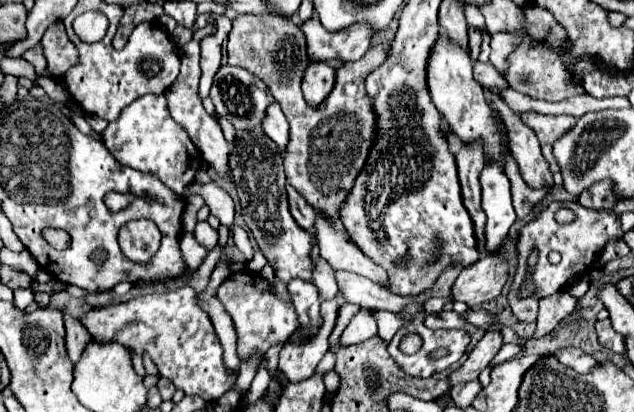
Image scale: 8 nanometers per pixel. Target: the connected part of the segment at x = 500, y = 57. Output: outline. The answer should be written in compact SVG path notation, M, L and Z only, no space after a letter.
M497 32L491 36L491 64L497 66L501 74L505 74L507 70L507 62L505 62L507 54L511 54L517 44L519 44L519 38L515 38L509 32Z

